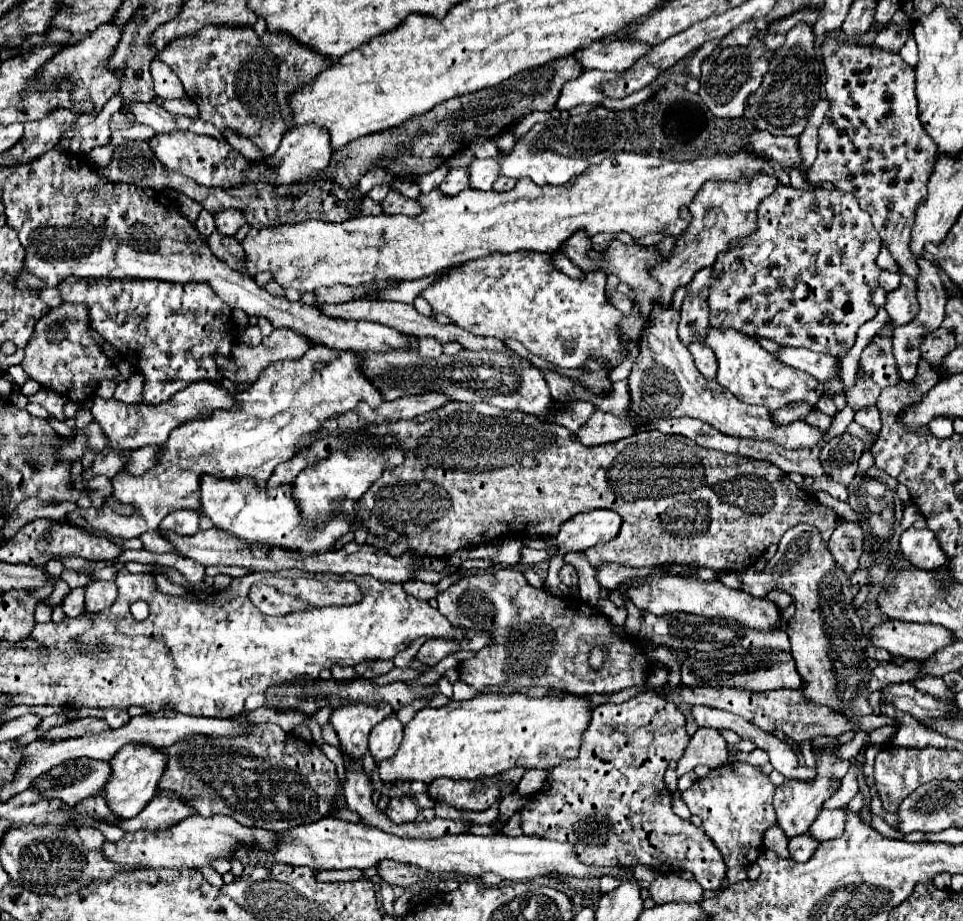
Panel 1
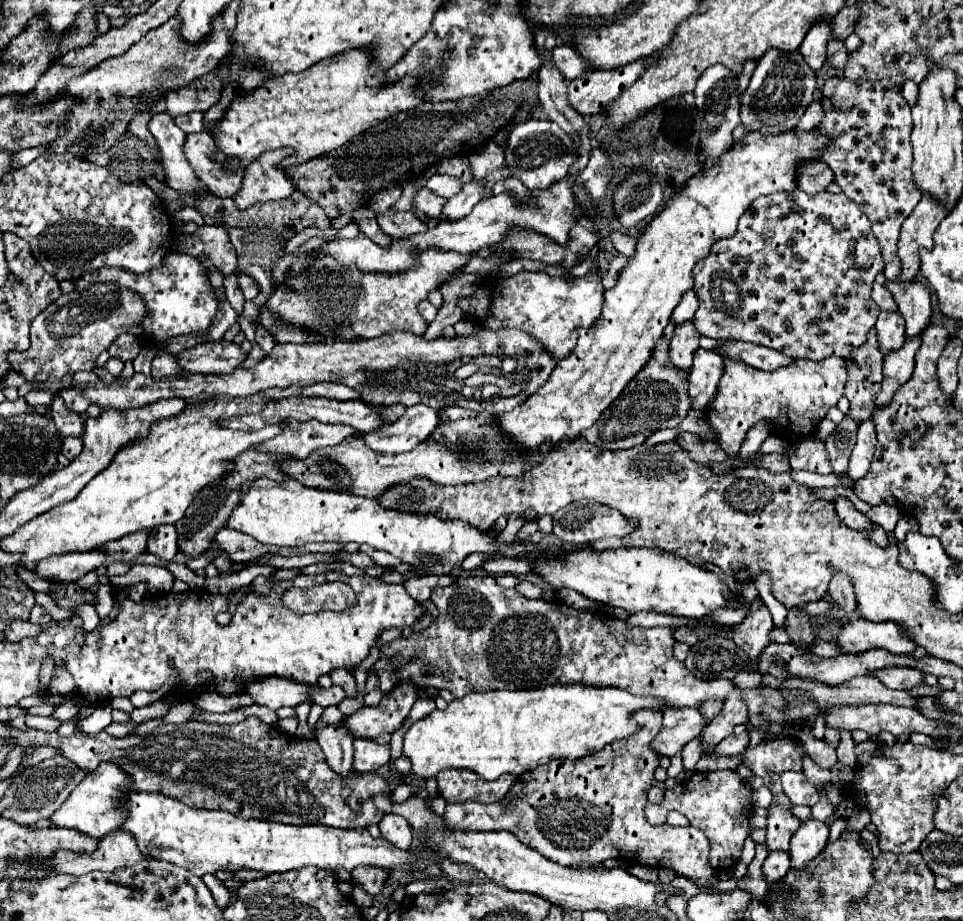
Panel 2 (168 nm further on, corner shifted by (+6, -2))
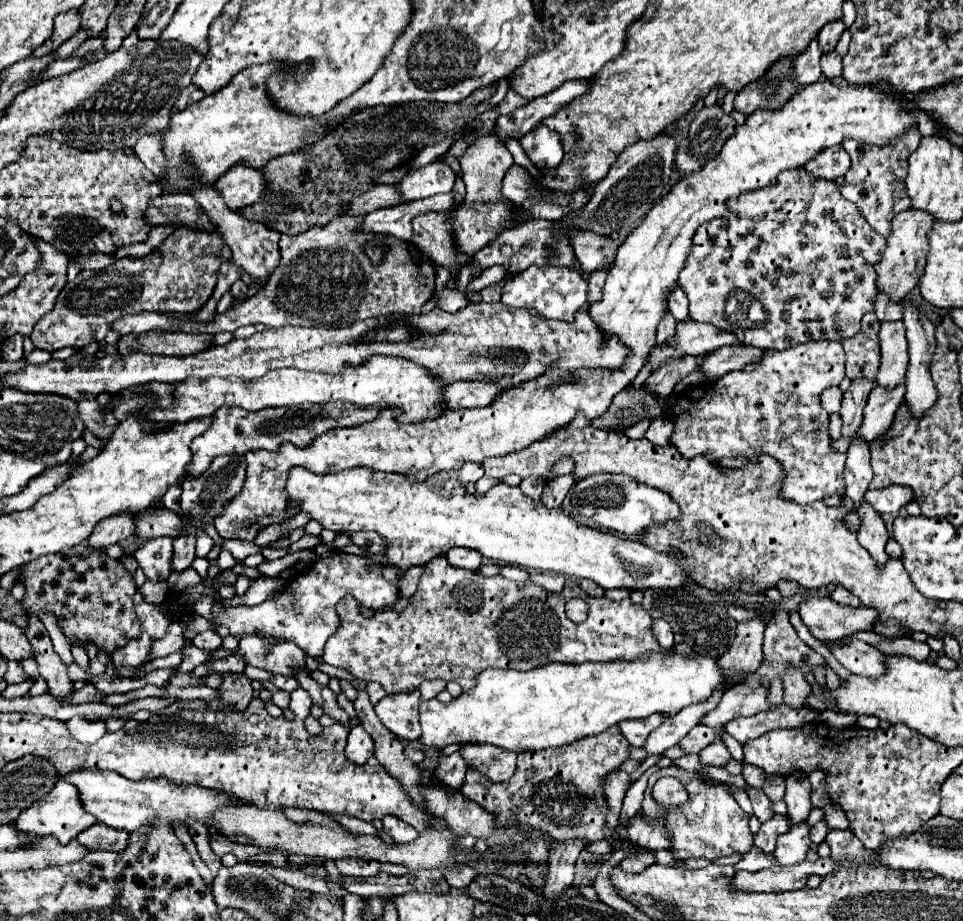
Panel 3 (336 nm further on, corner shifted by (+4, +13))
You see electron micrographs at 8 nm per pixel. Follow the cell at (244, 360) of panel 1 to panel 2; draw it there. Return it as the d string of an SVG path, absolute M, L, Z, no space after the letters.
M212 341L200 343L192 349L184 349L176 355L178 365L188 373L216 373L226 375L244 363L246 353L236 343Z

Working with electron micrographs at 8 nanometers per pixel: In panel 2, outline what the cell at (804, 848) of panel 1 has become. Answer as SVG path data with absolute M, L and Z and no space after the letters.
M772 851L766 861L762 863L762 873L764 879L768 883L774 883L778 879L782 879L788 873L788 853L780 853L780 851Z

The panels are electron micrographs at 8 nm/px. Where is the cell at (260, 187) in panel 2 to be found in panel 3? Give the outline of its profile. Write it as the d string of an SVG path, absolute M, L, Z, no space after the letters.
M244 162L230 168L222 178L222 188L218 188L230 210L240 210L258 202L266 194L266 180L262 180L262 170L250 168Z

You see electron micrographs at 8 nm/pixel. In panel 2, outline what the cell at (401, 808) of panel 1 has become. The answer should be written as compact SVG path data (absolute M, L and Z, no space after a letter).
M386 815L382 821L380 821L380 831L382 831L382 837L392 843L394 847L398 849L410 849L412 845L412 831L406 823L406 819L402 819L400 815Z

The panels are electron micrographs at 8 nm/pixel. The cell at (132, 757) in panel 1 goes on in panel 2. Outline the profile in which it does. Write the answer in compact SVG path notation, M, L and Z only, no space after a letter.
M100 763L96 767L96 771L88 773L78 783L78 787L64 801L64 805L52 813L52 817L48 819L50 825L64 827L64 829L76 829L84 835L102 839L104 835L116 831L120 827L120 823L124 823L124 805L122 805L124 799L120 797L120 793L126 789L128 783L132 783L132 779L128 779L128 775L124 775L124 771L116 769L116 765Z

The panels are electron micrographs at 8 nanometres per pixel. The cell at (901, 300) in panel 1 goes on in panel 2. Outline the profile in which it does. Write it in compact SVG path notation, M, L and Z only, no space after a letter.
M882 311L876 321L876 331L878 331L878 345L884 355L904 345L904 319L900 319L898 311L896 313Z

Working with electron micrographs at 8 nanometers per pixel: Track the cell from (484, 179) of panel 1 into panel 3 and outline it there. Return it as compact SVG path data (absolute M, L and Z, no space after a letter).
M430 162L424 168L418 168L404 176L398 182L398 188L402 192L404 202L412 202L418 198L428 198L440 192L450 192L454 188L454 172L448 164L442 162Z

